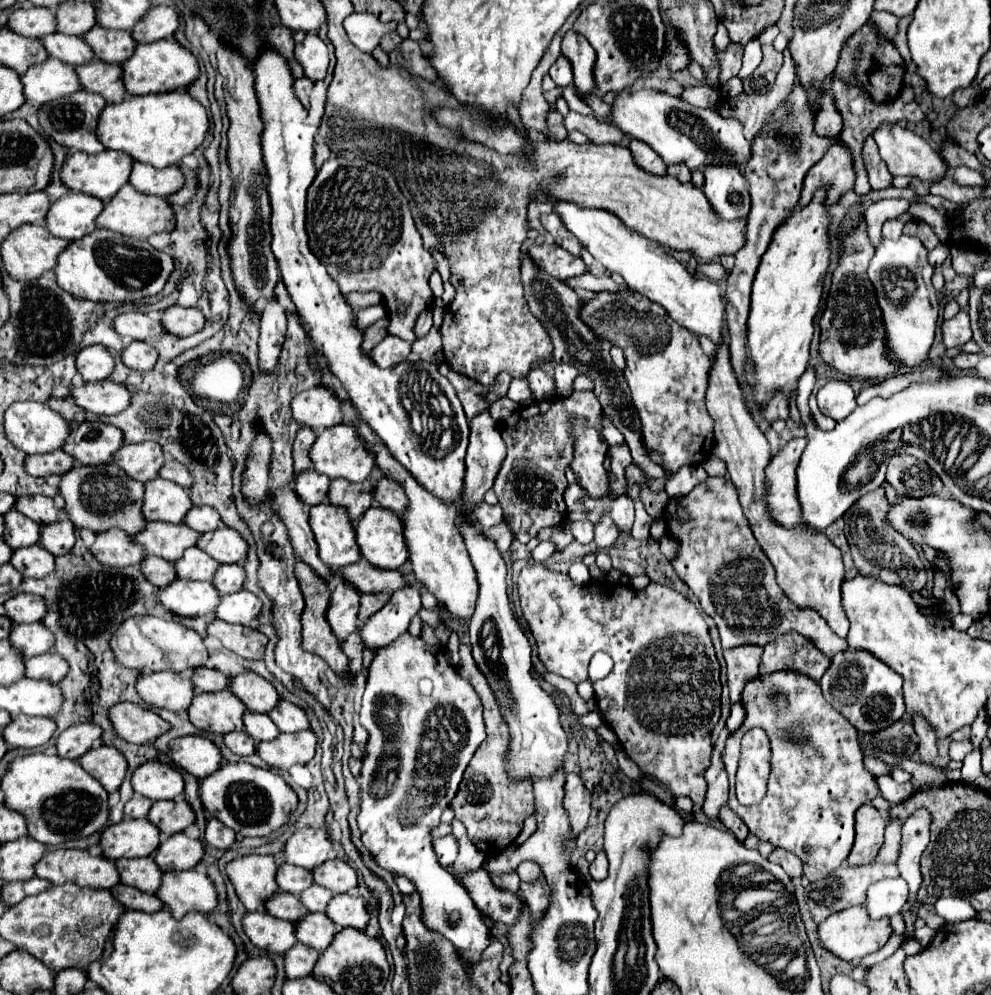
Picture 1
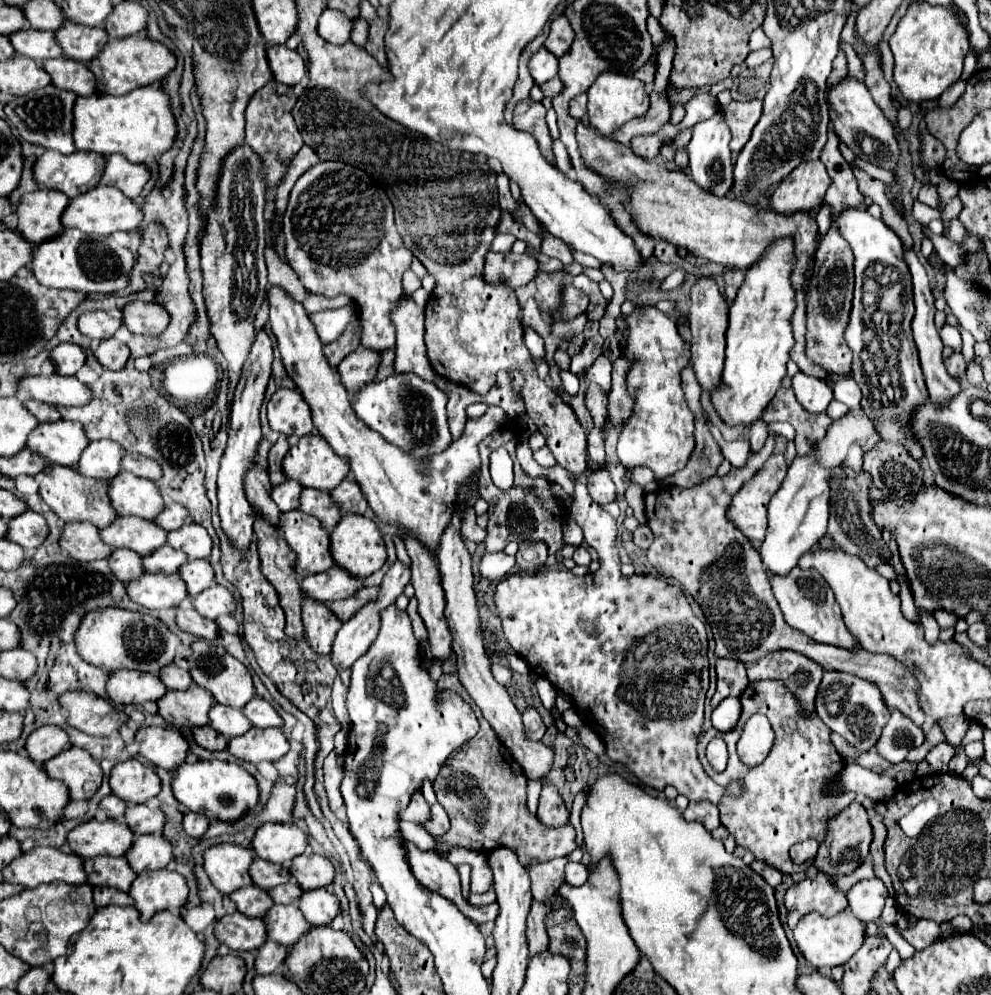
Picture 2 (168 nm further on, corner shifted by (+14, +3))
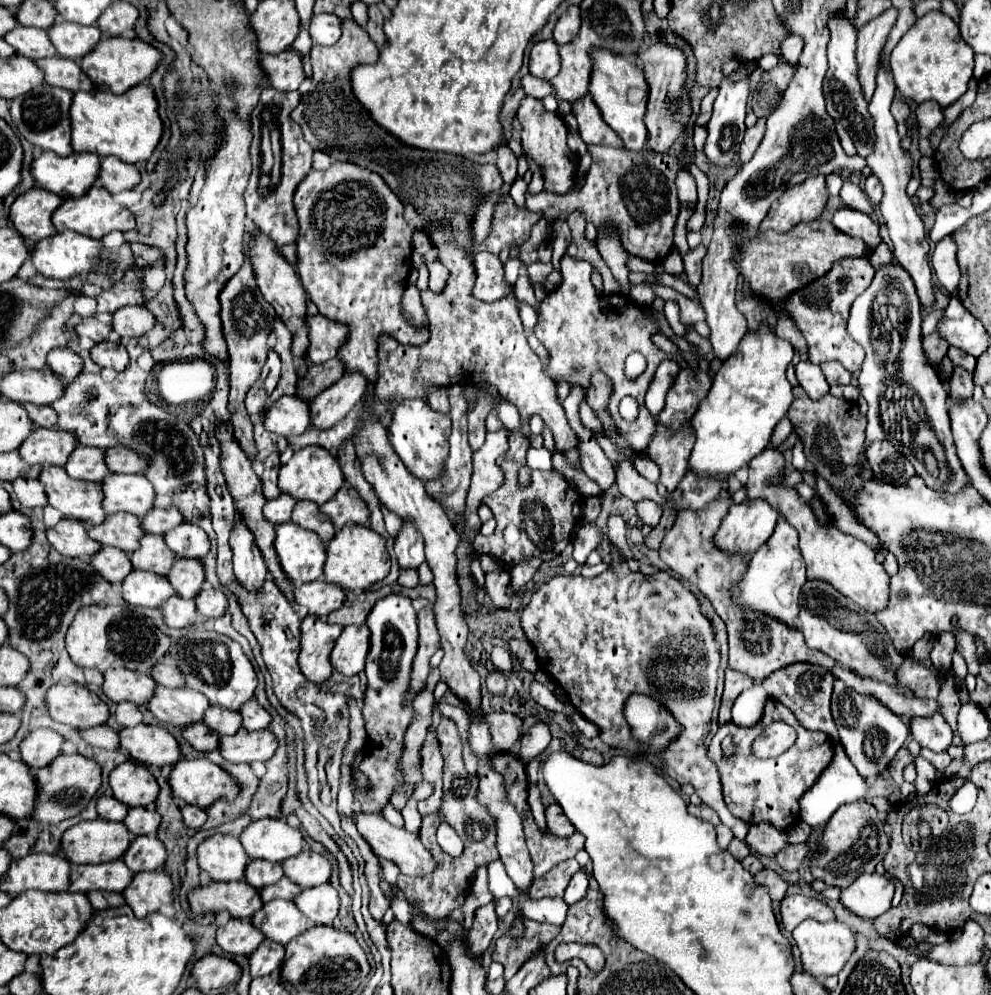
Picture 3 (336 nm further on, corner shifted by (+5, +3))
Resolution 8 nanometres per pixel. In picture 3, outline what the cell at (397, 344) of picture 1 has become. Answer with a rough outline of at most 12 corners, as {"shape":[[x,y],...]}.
{"shape":[[343,375],[311,403],[311,427],[337,425],[363,401],[361,375]]}

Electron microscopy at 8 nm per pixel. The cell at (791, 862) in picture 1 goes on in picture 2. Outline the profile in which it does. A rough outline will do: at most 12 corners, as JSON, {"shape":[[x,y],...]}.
{"shape":[[752,861],[756,873],[766,879],[768,885],[776,887],[782,883],[782,871],[764,863]]}

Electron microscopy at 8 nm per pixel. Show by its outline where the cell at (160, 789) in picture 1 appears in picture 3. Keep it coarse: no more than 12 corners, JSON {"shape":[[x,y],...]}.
{"shape":[[125,761],[109,773],[113,797],[147,807],[159,785],[147,767]]}

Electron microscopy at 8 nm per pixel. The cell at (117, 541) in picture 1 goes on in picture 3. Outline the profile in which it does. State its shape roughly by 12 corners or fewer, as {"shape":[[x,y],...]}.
{"shape":[[61,519],[47,539],[61,555],[89,559],[101,547],[79,519]]}

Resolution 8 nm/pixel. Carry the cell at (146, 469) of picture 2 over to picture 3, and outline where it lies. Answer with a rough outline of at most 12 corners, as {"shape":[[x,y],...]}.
{"shape":[[109,447],[105,465],[113,473],[145,473],[147,459]]}

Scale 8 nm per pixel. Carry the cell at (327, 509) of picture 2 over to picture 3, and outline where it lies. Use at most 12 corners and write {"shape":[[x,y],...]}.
{"shape":[[297,503],[291,521],[317,533],[323,543],[335,535],[315,503]]}

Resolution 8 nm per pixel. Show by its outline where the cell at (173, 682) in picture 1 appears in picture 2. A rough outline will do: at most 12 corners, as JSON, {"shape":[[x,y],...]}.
{"shape":[[135,669],[110,675],[114,703],[142,705],[168,689],[158,675]]}

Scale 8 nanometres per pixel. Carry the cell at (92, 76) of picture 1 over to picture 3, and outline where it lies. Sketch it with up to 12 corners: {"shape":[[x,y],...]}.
{"shape":[[39,59],[45,81],[71,93],[93,89],[75,61]]}

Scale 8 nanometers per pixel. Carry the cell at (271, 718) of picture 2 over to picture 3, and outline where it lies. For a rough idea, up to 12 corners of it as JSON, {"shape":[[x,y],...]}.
{"shape":[[255,699],[239,713],[247,731],[267,729],[271,715]]}

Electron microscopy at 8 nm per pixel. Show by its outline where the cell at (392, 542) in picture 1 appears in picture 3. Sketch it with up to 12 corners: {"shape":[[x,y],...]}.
{"shape":[[343,527],[327,543],[323,579],[367,589],[389,573],[385,539]]}

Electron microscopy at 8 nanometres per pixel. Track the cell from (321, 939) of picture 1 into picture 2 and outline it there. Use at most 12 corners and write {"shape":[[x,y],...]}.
{"shape":[[274,905],[268,937],[288,947],[312,927],[296,905]]}

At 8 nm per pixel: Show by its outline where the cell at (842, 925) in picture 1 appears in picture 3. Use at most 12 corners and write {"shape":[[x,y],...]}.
{"shape":[[841,921],[793,929],[803,971],[837,975],[855,951]]}

